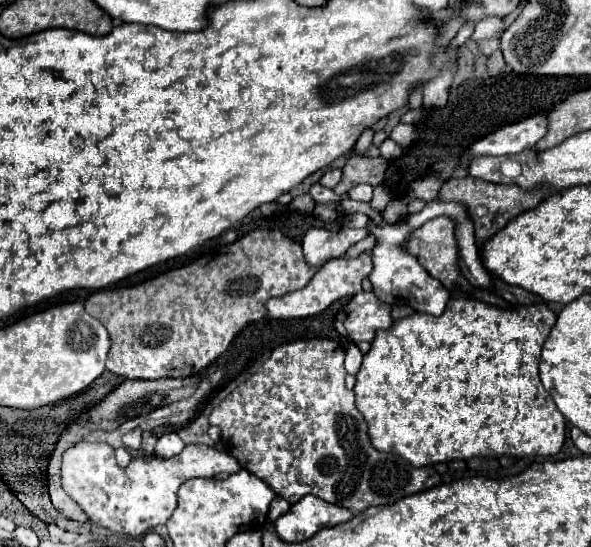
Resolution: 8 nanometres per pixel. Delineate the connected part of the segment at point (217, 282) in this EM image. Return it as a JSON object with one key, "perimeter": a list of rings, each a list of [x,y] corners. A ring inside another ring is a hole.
{"perimeter":[[[254,230],[230,244],[226,254],[214,256],[204,266],[201,266],[201,258],[197,258],[132,288],[100,290],[86,300],[86,312],[100,320],[112,338],[112,348],[106,362],[106,370],[112,374],[140,380],[186,378],[210,366],[246,324],[266,318],[266,302],[272,296],[284,296],[304,288],[314,274],[316,268],[306,264],[300,244],[292,242],[278,230]]]}

